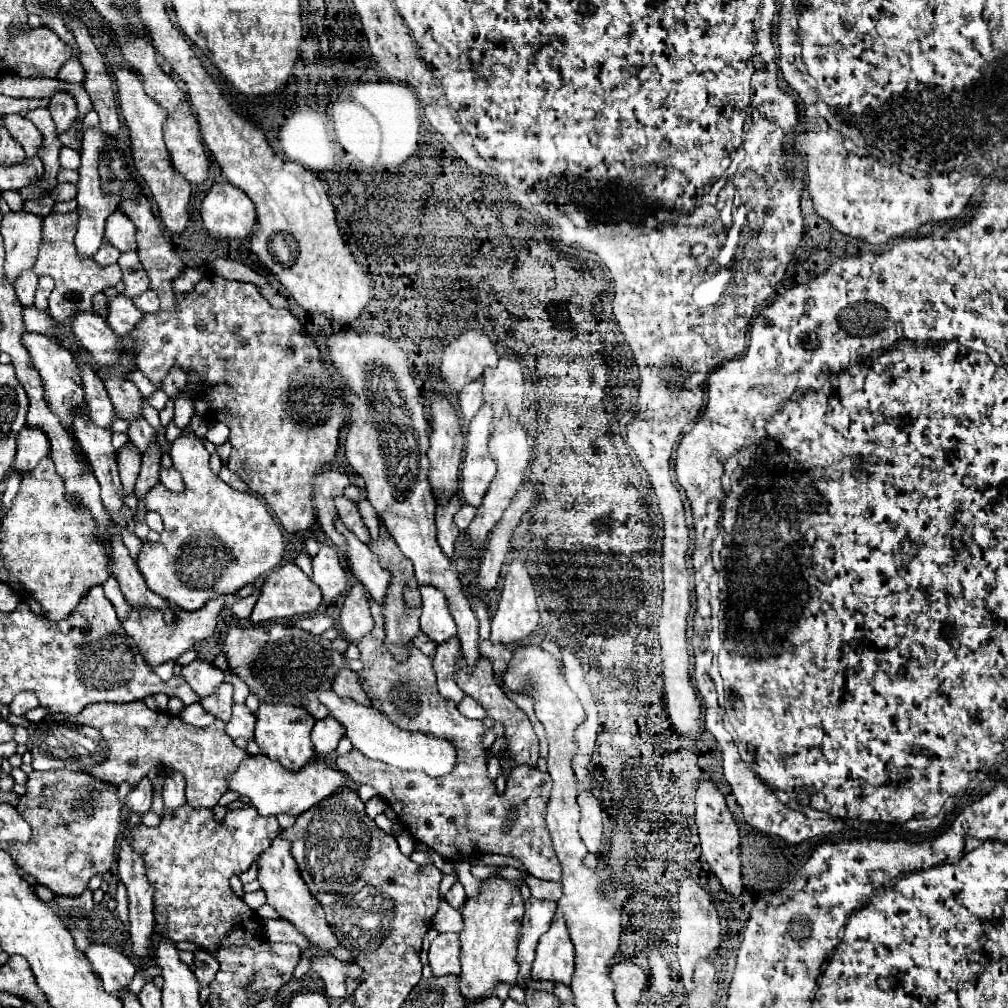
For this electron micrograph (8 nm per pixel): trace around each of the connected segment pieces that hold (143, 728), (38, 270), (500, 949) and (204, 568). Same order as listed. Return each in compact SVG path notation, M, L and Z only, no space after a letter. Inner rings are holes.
M131 702L131 704L89 704L75 716L67 714L51 714L45 716L39 724L35 724L35 730L31 734L31 756L33 756L33 768L35 770L57 770L67 768L71 772L87 772L95 778L101 778L111 784L129 782L131 786L137 786L137 782L147 776L151 770L155 772L167 772L177 770L187 780L187 804L193 808L213 808L219 798L227 792L227 772L235 772L239 768L241 760L247 756L243 750L239 750L233 740L225 732L225 722L215 720L211 726L195 728L191 724L183 724L177 716L169 712L155 712L145 706L145 702ZM77 726L91 726L99 730L101 742L93 742L87 736L81 736L77 732Z
M51 212L43 218L43 244L39 248L37 262L33 266L33 272L39 276L51 276L55 280L52 296L49 297L49 313L57 326L65 330L67 336L73 336L71 332L71 314L73 312L93 312L93 296L99 292L105 292L107 288L115 288L121 280L121 268L119 266L99 266L91 258L83 258L75 252L75 232L77 232L77 212L57 214Z
M485 878L481 882L481 892L475 898L467 898L463 908L461 936L461 974L459 986L467 1000L483 1000L493 994L495 986L507 982L515 986L519 964L515 962L517 940L519 940L519 920L523 918L523 900L517 880L505 878Z
M183 428L181 436L173 442L171 458L173 458L175 470L183 474L187 490L183 494L173 494L163 484L155 484L155 488L149 490L147 498L138 503L135 534L138 537L147 536L148 526L144 521L147 510L161 514L165 530L161 532L159 542L143 544L137 558L137 566L149 590L163 596L175 608L199 610L201 606L205 606L209 598L219 596L219 594L235 594L239 588L253 584L259 576L265 576L267 572L271 572L285 554L285 538L281 534L281 528L275 524L275 518L269 514L267 506L259 498L229 488L219 476L215 476L209 470L209 452L205 450L201 438L193 434L191 428Z

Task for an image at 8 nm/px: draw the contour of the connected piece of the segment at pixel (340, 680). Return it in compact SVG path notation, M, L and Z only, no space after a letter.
M343 668L339 672L339 676L333 682L333 692L339 696L347 696L347 698L351 698L363 706L371 706L371 700L367 698L367 694L363 692L363 688L359 684L357 672L353 672L351 668Z

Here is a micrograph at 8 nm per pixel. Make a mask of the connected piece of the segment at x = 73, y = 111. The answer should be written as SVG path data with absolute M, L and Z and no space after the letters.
M57 92L55 96L51 96L49 112L53 116L57 132L67 132L67 128L71 128L71 124L79 116L79 110L77 110L73 96L69 96L67 92Z

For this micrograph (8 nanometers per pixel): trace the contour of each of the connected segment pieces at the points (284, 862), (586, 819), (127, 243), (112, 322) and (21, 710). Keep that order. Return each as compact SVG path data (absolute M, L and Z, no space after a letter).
M277 836L269 848L265 852L259 854L257 858L257 866L259 866L259 884L261 890L267 894L267 904L273 906L279 916L283 916L285 920L289 920L297 932L301 932L309 942L321 946L325 952L331 952L335 946L339 946L339 940L335 938L333 930L329 928L327 920L325 920L325 912L319 906L319 902L311 896L307 884L303 882L299 868L291 856L291 842L283 840L281 836Z
M581 792L578 795L581 819L579 821L579 836L589 852L595 852L601 844L603 836L603 824L601 824L601 808L595 800L595 796L588 792Z
M117 208L109 220L107 220L107 228L105 228L105 240L109 240L119 252L127 252L127 250L137 250L137 240L135 240L135 224L121 212L121 208Z
M119 294L115 300L109 300L109 316L105 320L117 336L127 336L141 318L143 312L123 294Z
M25 690L25 692L19 692L15 696L15 700L9 704L9 712L15 714L15 716L23 716L25 712L29 712L29 710L33 710L37 706L39 706L39 700L37 700L35 692Z

